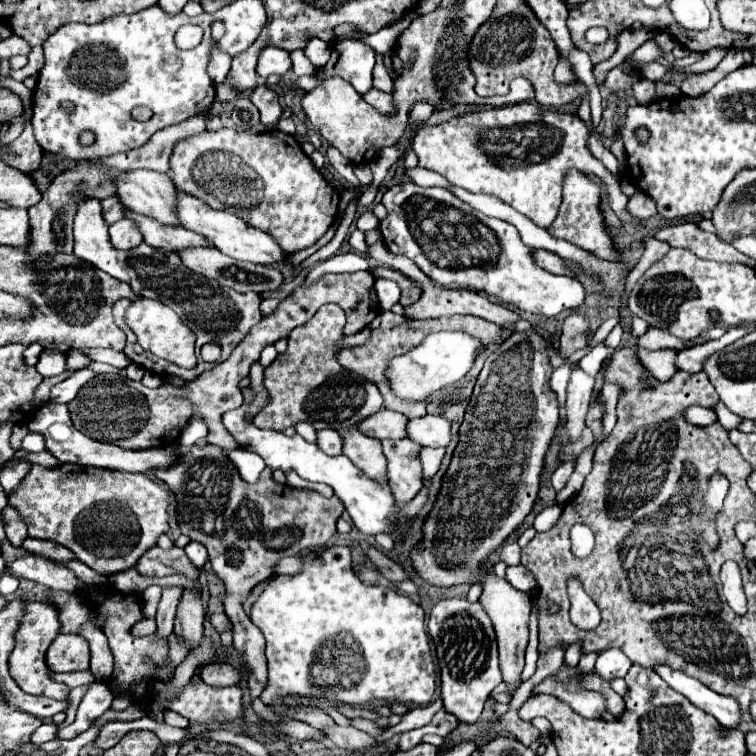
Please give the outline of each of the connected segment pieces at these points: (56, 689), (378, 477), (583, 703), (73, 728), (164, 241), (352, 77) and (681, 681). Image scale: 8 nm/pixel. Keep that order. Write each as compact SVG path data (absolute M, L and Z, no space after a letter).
M29 603L27 605L27 613L25 619L17 631L17 639L15 639L15 649L9 655L11 661L11 677L15 679L15 683L31 693L31 695L43 695L43 697L51 697L57 701L67 699L69 695L69 687L65 683L57 683L51 679L51 669L47 669L47 661L45 661L45 653L47 647L51 645L51 641L59 635L61 631L61 621L59 621L59 609L53 603Z
M349 429L343 433L343 453L367 475L373 477L373 481L379 481L381 485L387 485L387 459L381 451L381 443L377 439L371 439L357 429Z
M563 665L561 673L555 677L547 677L541 685L537 685L533 691L535 693L547 693L553 695L557 699L561 699L563 703L567 703L575 713L587 717L587 719L601 719L603 713L607 713L607 705L605 705L605 697L601 693L595 691L587 691L581 689L573 677L581 675L577 669L567 669Z
M93 683L91 689L87 691L87 695L83 697L83 701L79 703L79 709L77 709L77 717L71 725L67 727L61 727L57 731L57 735L61 739L73 739L77 735L81 735L83 731L87 731L93 721L97 717L101 717L109 707L111 707L111 701L113 701L113 695L109 691L109 687L105 683Z
M129 209L125 211L125 217L135 221L139 233L143 235L143 241L151 247L159 247L165 251L179 251L183 247L195 247L195 245L211 245L203 235L197 235L193 231L187 231L183 227L171 229L169 225L159 225L159 221L143 217L139 213L131 213Z
M337 39L331 57L337 59L331 75L339 75L349 81L361 95L373 87L371 71L375 65L375 51L363 39Z
M657 665L655 671L661 675L661 679L671 689L685 695L695 707L713 715L721 725L725 725L725 727L737 727L739 725L741 711L739 711L739 703L733 697L715 693L707 685L703 685L701 681L697 681L697 679L693 679L681 671L673 671L667 665Z

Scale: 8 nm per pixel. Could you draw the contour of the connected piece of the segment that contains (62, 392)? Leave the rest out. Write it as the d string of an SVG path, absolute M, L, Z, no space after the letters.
M81 369L81 371L77 371L75 375L71 375L69 379L61 381L61 383L57 383L57 385L51 389L51 401L53 401L53 403L69 403L87 381L95 379L95 375L97 375L97 373L91 371L91 369Z

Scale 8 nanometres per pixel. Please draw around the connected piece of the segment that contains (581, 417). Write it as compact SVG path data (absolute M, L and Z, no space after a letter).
M579 367L571 371L571 381L567 387L567 421L565 421L565 431L569 441L579 441L581 431L585 429L585 415L589 407L589 399L593 395L595 379L583 373Z

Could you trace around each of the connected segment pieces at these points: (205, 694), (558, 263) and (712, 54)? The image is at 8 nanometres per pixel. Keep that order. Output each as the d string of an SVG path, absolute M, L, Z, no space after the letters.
M193 675L191 683L167 707L187 717L191 723L223 723L241 717L241 693L243 691L239 687L213 689L205 685L199 675Z
M535 249L533 257L535 257L535 265L539 265L541 269L547 269L549 273L555 273L555 275L573 275L571 269L565 265L565 261L559 255L551 253L551 251Z
M711 49L711 51L707 51L705 55L703 55L703 59L699 61L699 63L695 63L695 65L691 65L691 67L687 67L685 71L691 71L691 73L699 73L699 71L707 71L707 69L713 69L713 67L717 67L719 65L719 61L723 59L727 55L727 51L725 49Z

